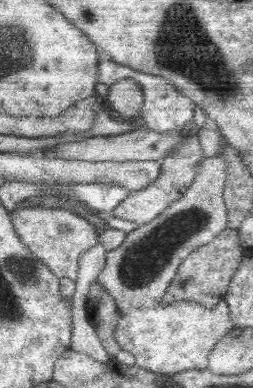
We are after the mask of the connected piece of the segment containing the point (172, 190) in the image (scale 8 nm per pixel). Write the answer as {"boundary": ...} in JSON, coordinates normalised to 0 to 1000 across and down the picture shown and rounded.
{"boundary":[[[779,348],[735,353],[704,371],[704,384],[636,410],[632,451],[569,487],[522,495],[466,534],[443,544],[443,557],[542,575],[549,582],[601,570],[628,557],[676,523],[711,513],[715,503],[759,477],[771,464],[783,420],[810,407],[806,389]]]}

